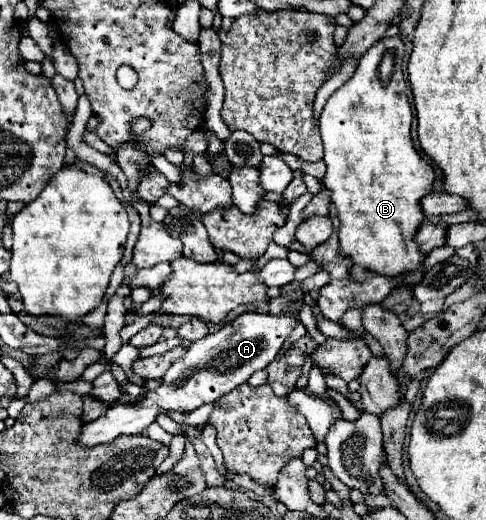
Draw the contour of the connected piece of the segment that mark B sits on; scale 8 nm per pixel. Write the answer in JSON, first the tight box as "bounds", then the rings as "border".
{"bounds":[320,34,434,288],"border":[[[400,34],[374,42],[374,46],[358,60],[350,80],[328,98],[320,116],[320,136],[324,142],[324,162],[328,168],[322,182],[332,192],[332,204],[338,210],[340,254],[350,256],[354,262],[350,274],[360,280],[366,268],[384,276],[414,272],[410,280],[402,282],[402,286],[412,288],[422,280],[420,264],[424,260],[424,254],[420,254],[420,248],[414,242],[414,234],[424,220],[418,202],[422,196],[432,192],[434,170],[426,160],[418,156],[412,144],[412,108],[408,102],[408,88],[402,72],[404,52],[404,40]]]}

